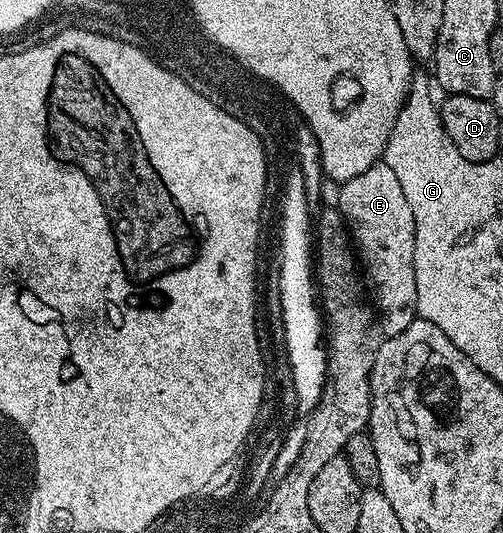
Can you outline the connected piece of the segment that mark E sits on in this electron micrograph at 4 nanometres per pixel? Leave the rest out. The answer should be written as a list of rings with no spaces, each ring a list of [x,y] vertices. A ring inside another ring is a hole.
[[[383,163],[372,165],[367,171],[363,171],[363,175],[355,175],[355,179],[342,181],[340,184],[337,208],[340,209],[341,217],[353,239],[359,265],[363,270],[363,281],[371,294],[376,320],[385,337],[394,337],[399,335],[399,331],[407,331],[407,327],[418,320],[415,295],[415,215],[407,204],[407,195],[403,195],[403,187],[395,176],[395,171],[391,171],[391,167]]]

